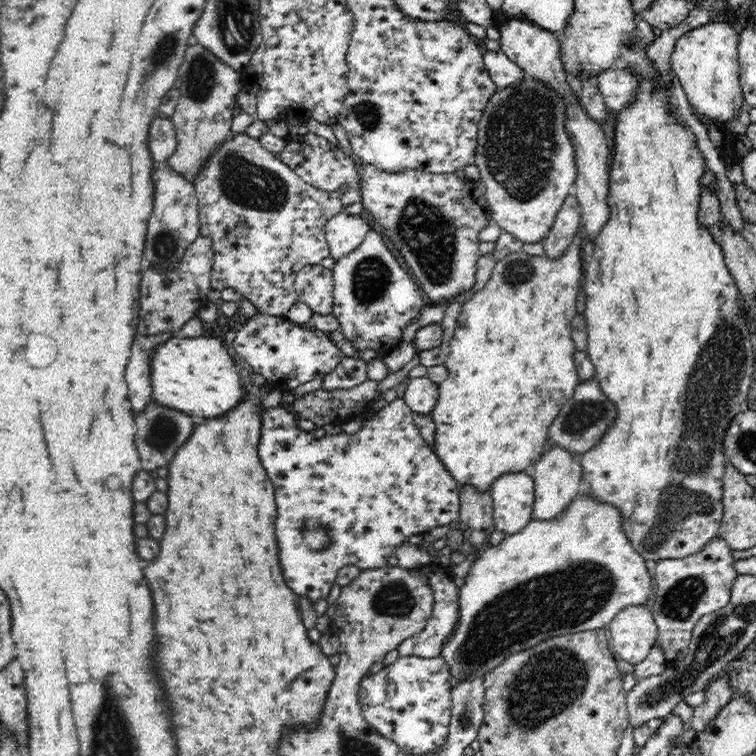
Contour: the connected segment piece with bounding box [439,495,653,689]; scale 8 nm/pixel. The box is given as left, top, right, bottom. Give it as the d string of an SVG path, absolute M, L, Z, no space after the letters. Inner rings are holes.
M586 495L574 498L559 519L532 519L520 532L506 535L498 546L484 549L478 555L459 588L458 624L444 640L439 655L450 667L452 689L470 677L484 678L511 654L543 640L602 628L625 608L645 605L653 594L644 558L634 551L622 531L620 511Z

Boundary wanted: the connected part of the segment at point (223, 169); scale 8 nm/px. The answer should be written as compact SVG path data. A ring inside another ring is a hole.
M248 133L228 134L228 137L200 166L194 178L199 206L200 237L212 240L213 267L211 287L216 290L235 288L242 298L267 315L284 317L298 302L293 284L297 272L328 258L325 226L330 218L345 208L340 191L326 192L304 182L283 160L271 153Z

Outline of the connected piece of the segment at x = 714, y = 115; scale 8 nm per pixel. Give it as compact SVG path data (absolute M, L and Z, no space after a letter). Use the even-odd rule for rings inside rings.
M729 11L715 22L688 30L676 41L671 56L672 69L686 93L689 104L717 124L726 124L730 118L738 116L745 102L738 74L739 34L730 22L734 21L732 13Z

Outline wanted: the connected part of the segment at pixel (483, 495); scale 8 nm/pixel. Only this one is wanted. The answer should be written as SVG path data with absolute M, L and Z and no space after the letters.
M462 485L459 491L459 522L466 532L492 529L493 499L491 490L480 492L474 485Z

